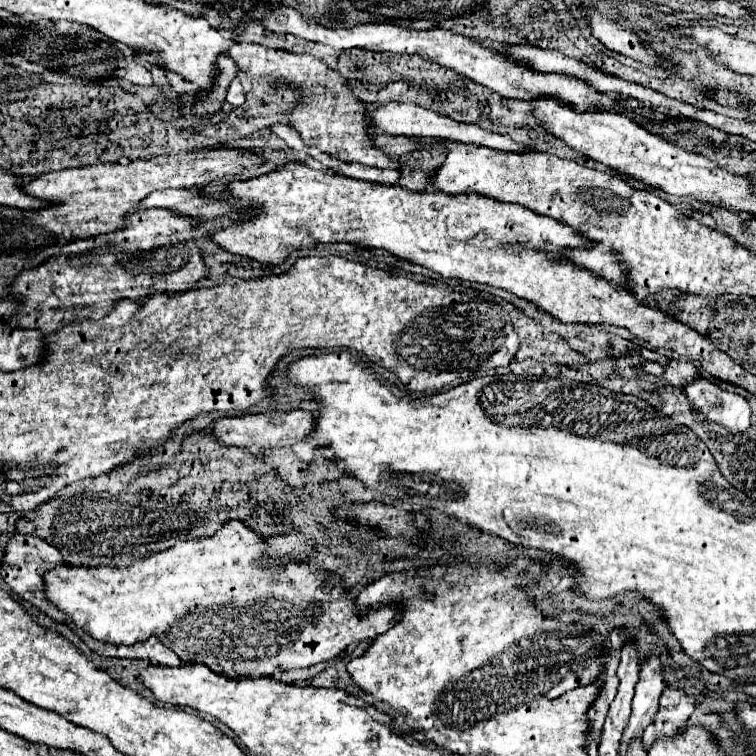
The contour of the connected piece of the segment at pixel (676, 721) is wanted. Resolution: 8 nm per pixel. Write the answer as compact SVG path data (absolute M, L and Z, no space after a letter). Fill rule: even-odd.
M666 686L660 698L658 716L642 734L644 748L652 746L656 738L676 732L692 716L694 706L696 706L696 700L688 696L684 690L680 690L678 686Z

